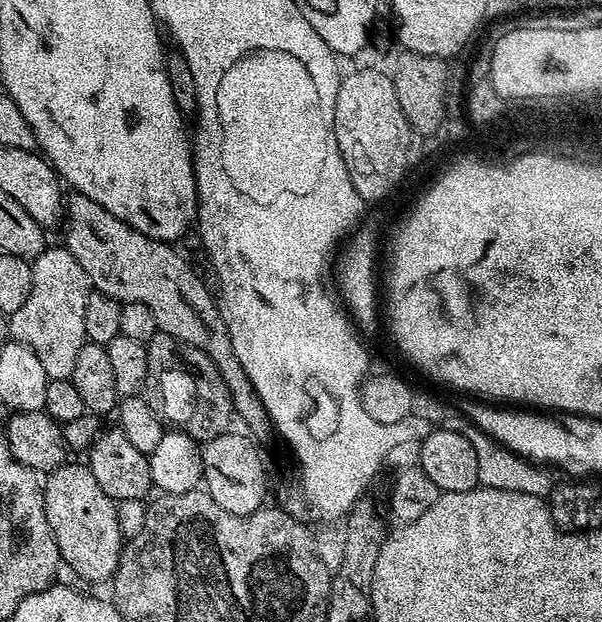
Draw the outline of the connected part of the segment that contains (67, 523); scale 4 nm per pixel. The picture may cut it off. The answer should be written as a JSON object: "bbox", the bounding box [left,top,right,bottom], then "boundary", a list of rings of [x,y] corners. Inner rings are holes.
{"bbox":[44,464,124,583],"boundary":[[[63,464],[49,471],[47,478],[50,479],[45,479],[44,482],[46,515],[58,545],[58,556],[65,565],[66,562],[70,565],[72,573],[79,574],[84,581],[109,583],[118,570],[118,561],[124,545],[122,529],[118,523],[118,508],[115,499],[110,498],[108,492],[100,488],[100,484],[96,484],[96,476],[92,476],[89,465],[70,465]]]}

